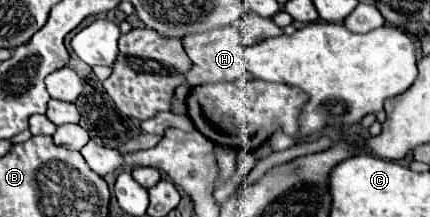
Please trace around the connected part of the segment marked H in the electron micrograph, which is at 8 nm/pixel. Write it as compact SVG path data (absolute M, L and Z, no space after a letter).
M233 26L213 28L211 32L185 36L183 46L185 46L189 58L193 60L193 68L187 72L187 84L189 86L199 86L199 84L205 84L205 82L255 80L249 74L249 56L247 56L247 50L245 50L249 46L243 44L239 30Z

